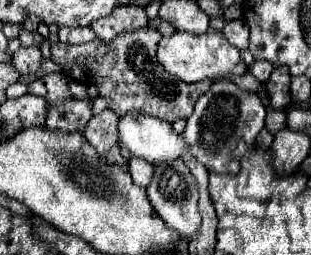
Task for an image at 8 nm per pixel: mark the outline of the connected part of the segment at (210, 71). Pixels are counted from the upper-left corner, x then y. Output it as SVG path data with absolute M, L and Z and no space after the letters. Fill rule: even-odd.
M209 28L205 34L199 34L199 36L189 34L189 32L175 32L169 38L161 38L157 58L159 58L159 64L169 74L181 78L183 82L199 82L205 78L217 80L217 78L225 78L229 74L243 76L247 72L247 64L241 60L239 48L231 46L227 42L227 38L213 28Z

